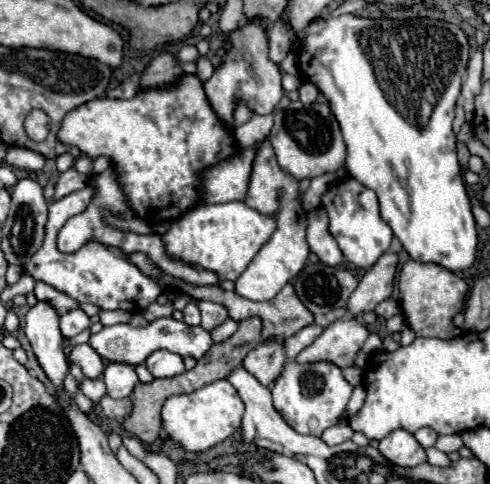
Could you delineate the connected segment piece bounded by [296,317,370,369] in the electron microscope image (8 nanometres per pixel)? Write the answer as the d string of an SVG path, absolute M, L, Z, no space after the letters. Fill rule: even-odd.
M346 317L330 323L324 333L306 347L296 361L314 363L314 361L332 361L340 369L352 365L354 355L362 349L366 337L370 335L368 327L356 317Z

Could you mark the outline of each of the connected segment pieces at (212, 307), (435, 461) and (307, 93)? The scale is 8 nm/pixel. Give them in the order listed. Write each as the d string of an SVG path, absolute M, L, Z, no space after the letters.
M200 301L200 311L202 311L200 327L204 327L206 331L216 329L220 323L224 323L228 319L228 309L224 305L218 305L212 301Z
M430 447L430 449L426 451L426 455L428 455L428 463L432 463L432 465L436 465L436 467L448 467L448 463L450 463L448 455L442 453L442 451L438 451L436 447Z
M306 81L298 91L300 91L300 101L302 103L314 103L318 99L318 95L320 95L318 87L314 83L310 83L310 81Z

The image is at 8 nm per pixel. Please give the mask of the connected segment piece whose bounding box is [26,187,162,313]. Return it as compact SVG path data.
M84 187L76 193L70 193L58 201L54 201L48 207L48 223L46 223L46 235L40 251L32 255L32 259L26 265L26 271L36 279L52 285L54 289L68 293L78 303L94 303L102 309L122 309L130 313L142 313L150 303L156 301L156 297L162 293L162 285L154 281L152 277L144 275L134 263L130 263L126 257L122 257L116 249L108 249L98 243L88 243L76 253L60 253L56 249L56 235L64 227L64 223L70 219L70 215L82 213L88 203L92 201L94 187Z

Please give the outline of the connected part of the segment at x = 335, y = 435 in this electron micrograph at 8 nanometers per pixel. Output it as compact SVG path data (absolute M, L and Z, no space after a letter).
M336 425L336 427L328 427L328 431L324 431L320 435L320 439L328 445L340 445L344 441L348 441L354 435L354 431L348 425Z

